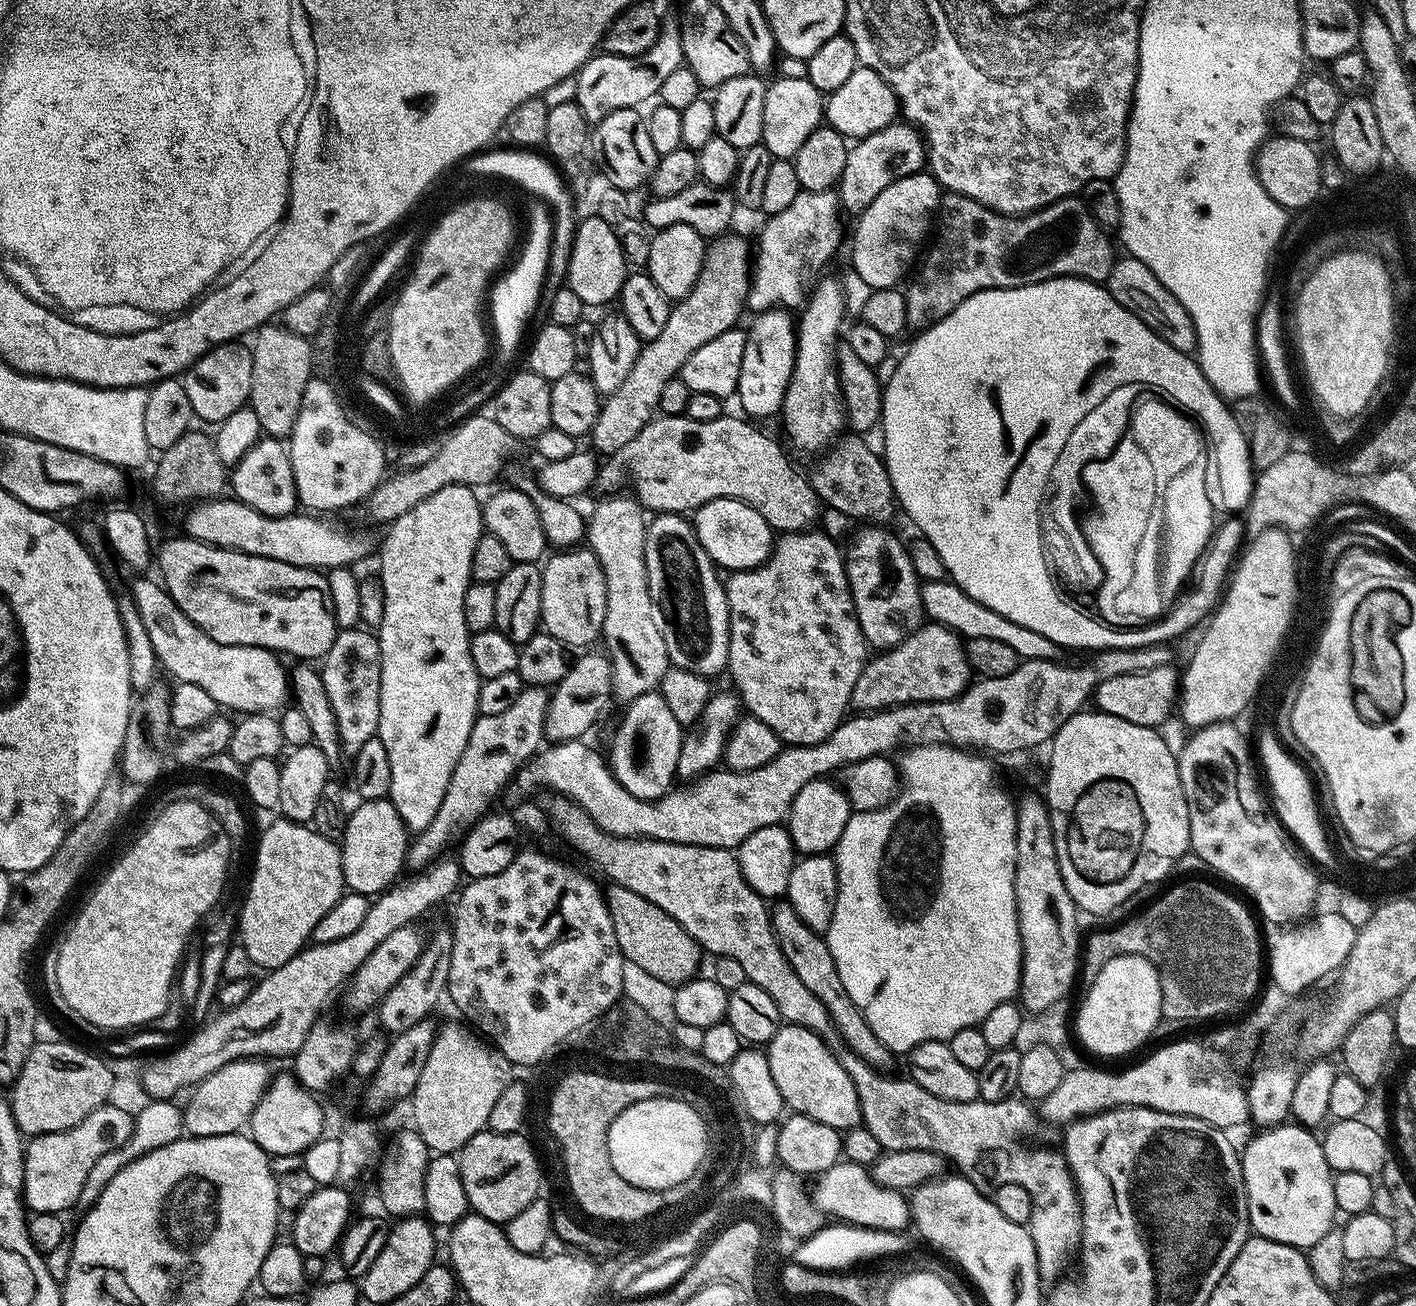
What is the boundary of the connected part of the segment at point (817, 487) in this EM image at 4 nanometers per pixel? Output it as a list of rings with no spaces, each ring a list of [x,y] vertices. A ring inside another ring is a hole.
[[[721,414],[710,422],[694,422],[694,418],[685,415],[657,415],[649,424],[642,426],[642,430],[638,430],[638,438],[626,442],[622,450],[611,453],[605,459],[608,461],[599,465],[595,491],[600,491],[600,494],[616,494],[623,489],[620,487],[624,483],[628,483],[632,487],[629,488],[631,495],[640,501],[641,508],[652,514],[692,514],[714,498],[734,498],[758,510],[758,514],[766,518],[768,525],[780,534],[811,529],[815,525],[812,523],[820,516],[820,500],[852,520],[864,520],[860,522],[871,522],[876,526],[891,525],[888,523],[891,522],[892,515],[898,512],[896,491],[892,488],[887,466],[878,455],[877,449],[875,452],[864,441],[867,439],[856,434],[845,435],[831,451],[819,457],[820,465],[812,472],[811,484],[802,473],[796,472],[795,466],[788,461],[784,454],[785,445],[781,441],[780,445],[774,437],[759,432],[752,425],[755,423],[736,416]]]

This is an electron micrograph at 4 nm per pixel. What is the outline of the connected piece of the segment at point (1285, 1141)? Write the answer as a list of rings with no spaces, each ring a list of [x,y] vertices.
[[[1295,1122],[1265,1128],[1239,1153],[1240,1174],[1244,1179],[1244,1201],[1248,1207],[1248,1226],[1255,1235],[1282,1242],[1291,1248],[1307,1250],[1326,1233],[1333,1231],[1332,1219],[1338,1216],[1334,1202],[1332,1167],[1326,1162],[1323,1143],[1315,1131]]]

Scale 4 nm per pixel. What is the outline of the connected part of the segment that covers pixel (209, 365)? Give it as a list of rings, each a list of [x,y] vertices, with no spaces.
[[[229,342],[211,348],[183,373],[182,383],[190,397],[192,415],[197,421],[205,420],[209,426],[221,424],[234,410],[245,407],[250,398],[250,381],[254,379],[252,349],[244,342]]]

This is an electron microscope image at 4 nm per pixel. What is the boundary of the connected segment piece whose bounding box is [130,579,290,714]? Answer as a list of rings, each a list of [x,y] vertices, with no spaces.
[[[136,580],[132,584],[132,592],[130,592],[130,598],[136,604],[136,609],[142,614],[142,623],[146,626],[147,632],[150,634],[150,642],[154,646],[154,654],[158,654],[160,659],[161,669],[165,673],[169,672],[173,677],[171,678],[176,682],[194,682],[194,686],[202,686],[202,690],[206,690],[210,693],[210,698],[214,698],[214,702],[221,709],[233,708],[236,714],[247,714],[250,712],[270,712],[275,713],[276,707],[283,702],[284,699],[289,699],[290,696],[290,676],[284,668],[280,665],[281,657],[277,653],[271,652],[269,648],[255,648],[254,646],[226,646],[222,642],[214,642],[214,638],[210,638],[210,634],[206,634],[198,626],[194,626],[194,622],[190,622],[190,618],[186,618],[186,614],[177,606],[174,602],[174,598],[170,598],[170,594],[164,589],[163,583],[152,580]]]

